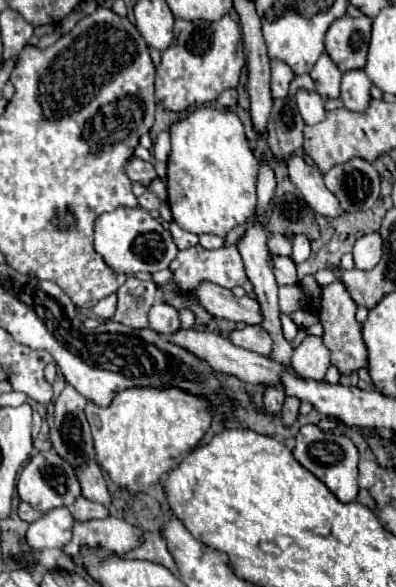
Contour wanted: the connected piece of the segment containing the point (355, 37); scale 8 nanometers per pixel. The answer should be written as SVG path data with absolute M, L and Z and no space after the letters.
M343 16L325 34L325 50L341 72L363 68L371 40L371 18Z

